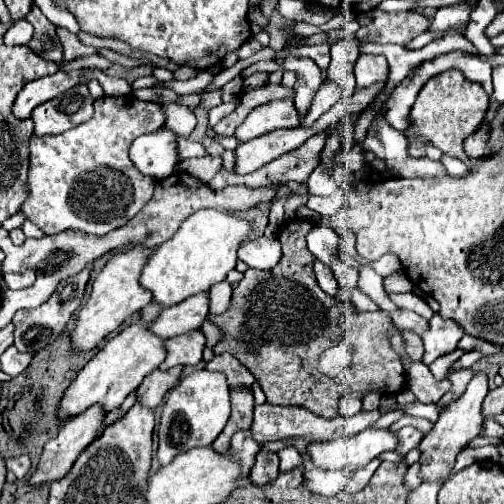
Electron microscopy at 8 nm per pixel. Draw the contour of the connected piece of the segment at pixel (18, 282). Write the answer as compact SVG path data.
M32 269L24 271L24 273L14 273L14 275L6 275L4 277L10 289L26 289L36 281L36 273Z

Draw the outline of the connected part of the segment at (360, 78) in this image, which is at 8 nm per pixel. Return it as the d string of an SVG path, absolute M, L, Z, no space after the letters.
M360 53L360 73L356 73L356 85L362 89L374 81L380 81L388 73L388 63L384 55L372 55L372 53Z

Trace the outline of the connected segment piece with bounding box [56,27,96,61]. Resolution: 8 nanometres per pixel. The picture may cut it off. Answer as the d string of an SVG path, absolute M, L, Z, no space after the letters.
M58 27L56 31L58 31L60 43L62 43L62 51L64 51L64 59L66 59L66 61L72 61L72 59L82 57L82 55L92 55L92 53L96 53L94 47L86 47L86 45L78 39L78 35L70 33L68 29Z

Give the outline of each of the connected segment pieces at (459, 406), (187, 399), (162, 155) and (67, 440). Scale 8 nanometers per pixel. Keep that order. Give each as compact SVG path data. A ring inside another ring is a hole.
M476 371L472 381L468 383L468 389L464 391L464 395L456 401L452 401L450 405L444 407L444 411L440 413L440 419L436 421L434 429L422 439L420 443L420 451L422 451L422 479L442 479L450 473L452 463L458 455L458 451L474 437L480 435L482 431L482 401L488 393L488 375L484 371Z
M196 369L168 393L160 429L158 429L158 461L160 465L168 465L178 453L188 451L196 445L210 445L222 433L226 421L230 417L230 387L226 383L224 373Z
M168 127L140 135L130 147L130 159L144 175L164 179L178 163L178 135Z
M92 405L92 407L88 407L84 413L80 413L80 415L72 417L72 419L68 419L66 425L60 429L60 433L46 443L44 453L42 453L42 459L40 459L40 463L38 463L38 469L36 469L36 473L30 477L28 483L32 483L32 485L42 485L42 483L48 483L48 481L62 479L62 477L70 471L70 467L74 465L74 461L78 459L78 455L96 439L98 431L104 427L104 421L106 421L106 413L104 413L104 407L100 407L100 405Z

